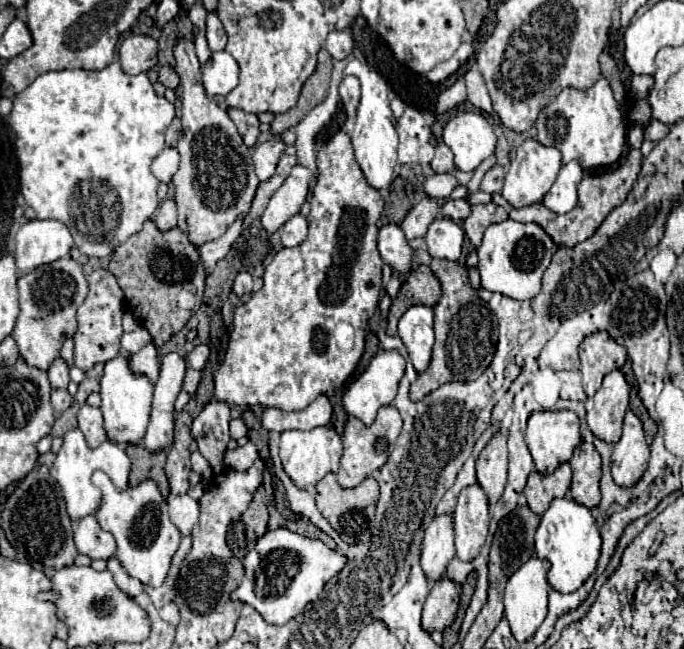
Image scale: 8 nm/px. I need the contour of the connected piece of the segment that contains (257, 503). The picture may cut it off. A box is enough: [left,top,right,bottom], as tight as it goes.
[242,486,268,548]

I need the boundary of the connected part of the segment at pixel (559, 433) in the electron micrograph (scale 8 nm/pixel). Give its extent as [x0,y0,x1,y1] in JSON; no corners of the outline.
[526,410,580,476]

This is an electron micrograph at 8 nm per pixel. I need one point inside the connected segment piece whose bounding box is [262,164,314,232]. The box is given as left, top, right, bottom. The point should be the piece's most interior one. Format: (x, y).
(288, 200)

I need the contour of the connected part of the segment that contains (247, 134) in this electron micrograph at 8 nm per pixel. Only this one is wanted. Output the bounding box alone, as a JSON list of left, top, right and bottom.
[228,110,260,148]

